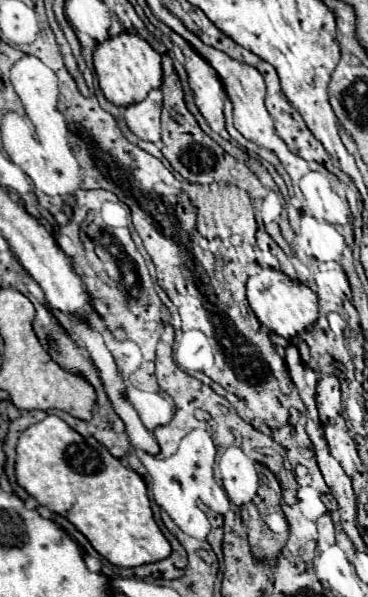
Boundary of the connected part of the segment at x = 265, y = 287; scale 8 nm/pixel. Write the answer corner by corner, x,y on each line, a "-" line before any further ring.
263,268
259,274
249,276
247,280
247,300
259,318
259,322
269,328
271,332
283,336
285,340
295,338
299,332
307,330
317,320
317,294
301,284
299,280
289,278
281,270
275,268

